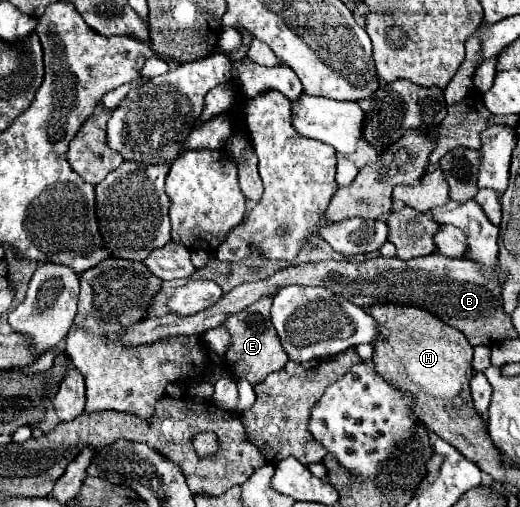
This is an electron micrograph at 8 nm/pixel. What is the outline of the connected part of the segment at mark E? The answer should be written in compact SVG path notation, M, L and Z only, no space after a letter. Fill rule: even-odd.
M262 298L262 300L254 302L252 306L248 306L246 310L242 310L238 314L232 314L224 322L228 332L232 334L232 344L230 344L230 348L226 352L226 358L224 358L226 366L234 376L246 378L252 386L256 386L268 374L280 370L288 362L288 356L282 350L278 334L276 334L272 322L270 322L270 306L272 306L272 300Z

